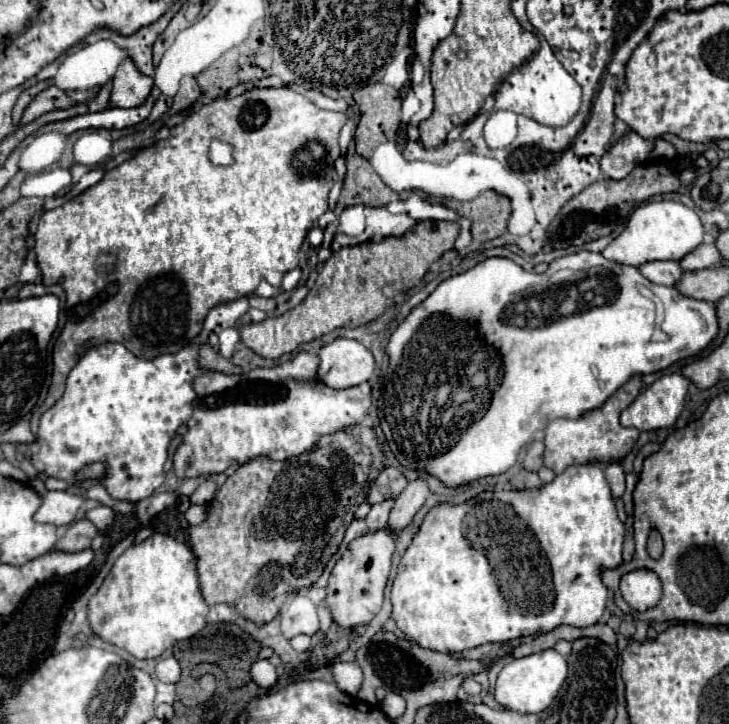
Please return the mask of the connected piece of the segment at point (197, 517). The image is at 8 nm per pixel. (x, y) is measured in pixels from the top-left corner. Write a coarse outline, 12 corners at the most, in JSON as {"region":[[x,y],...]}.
{"region":[[192,505],[186,511],[190,525],[206,521],[206,507]]}

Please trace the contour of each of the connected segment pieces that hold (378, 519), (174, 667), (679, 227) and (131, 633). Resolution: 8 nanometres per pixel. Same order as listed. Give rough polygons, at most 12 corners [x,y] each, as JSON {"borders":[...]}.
{"borders":[[[394,499],[372,505],[368,531],[382,529],[394,507]],[[174,657],[160,659],[156,677],[162,683],[180,679],[180,665]],[[650,201],[602,251],[640,267],[680,261],[704,239],[698,215]],[[128,547],[88,601],[92,631],[156,659],[206,627],[196,557]]]}

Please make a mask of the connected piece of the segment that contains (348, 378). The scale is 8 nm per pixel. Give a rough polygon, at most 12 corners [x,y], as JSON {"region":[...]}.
{"region":[[356,339],[320,351],[318,379],[346,389],[374,375],[376,359]]}

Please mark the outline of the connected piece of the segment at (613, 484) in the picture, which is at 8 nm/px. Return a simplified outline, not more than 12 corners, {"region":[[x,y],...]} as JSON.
{"region":[[610,463],[604,477],[614,499],[624,493],[624,471],[618,463]]}

